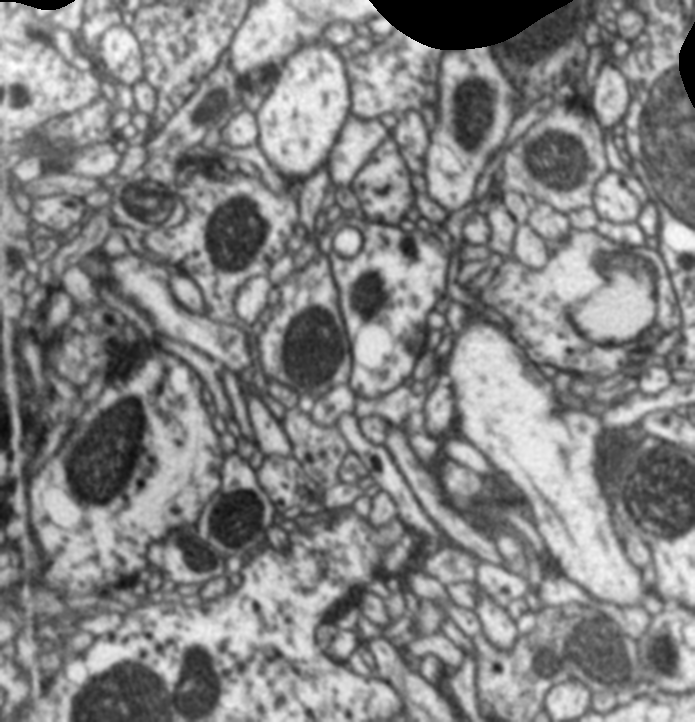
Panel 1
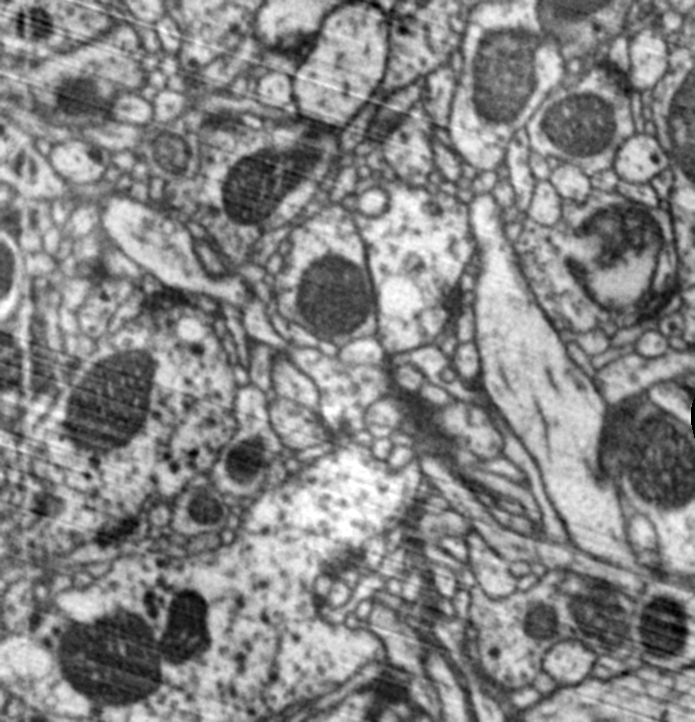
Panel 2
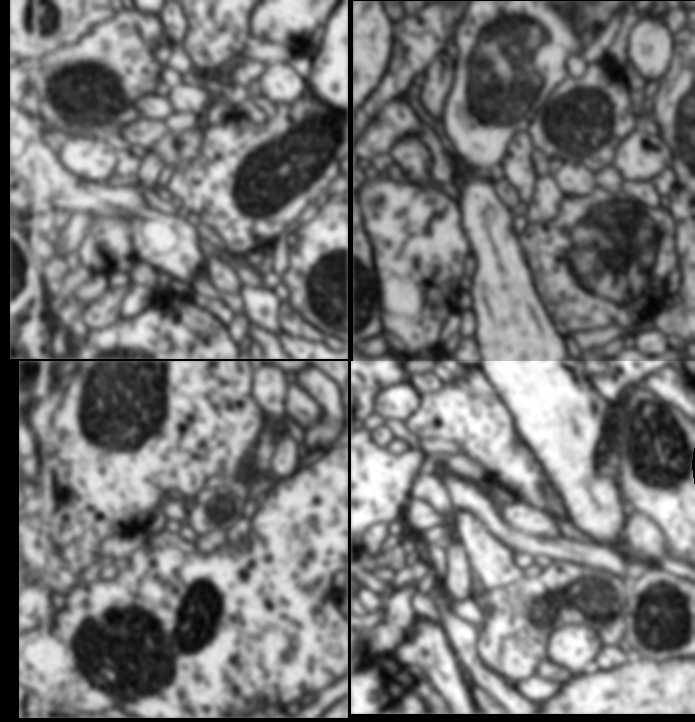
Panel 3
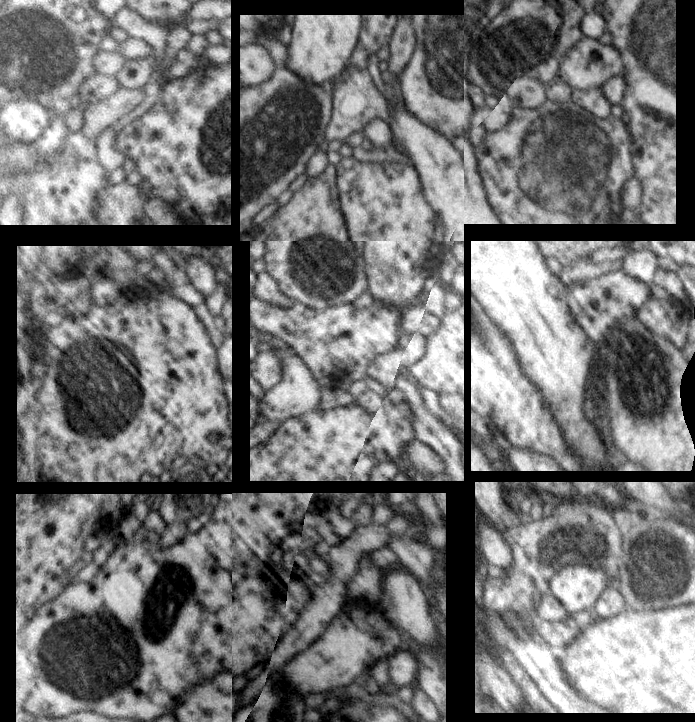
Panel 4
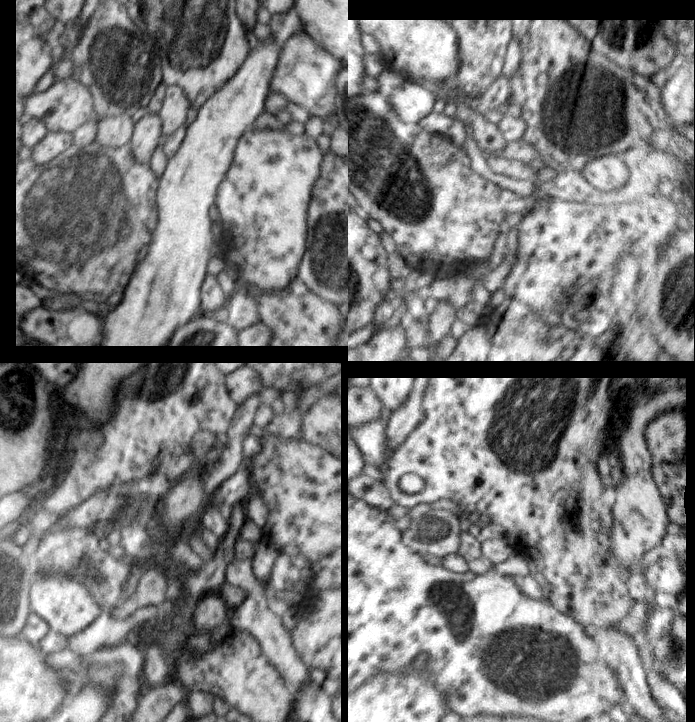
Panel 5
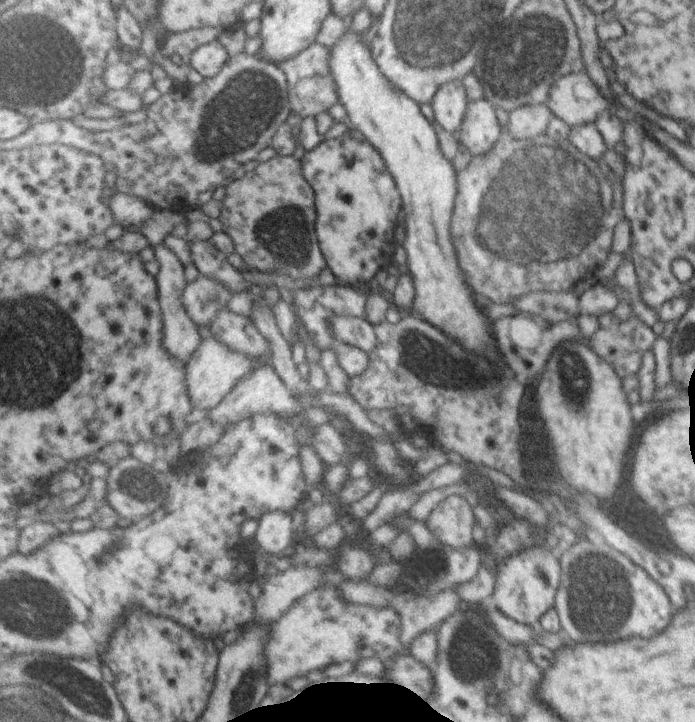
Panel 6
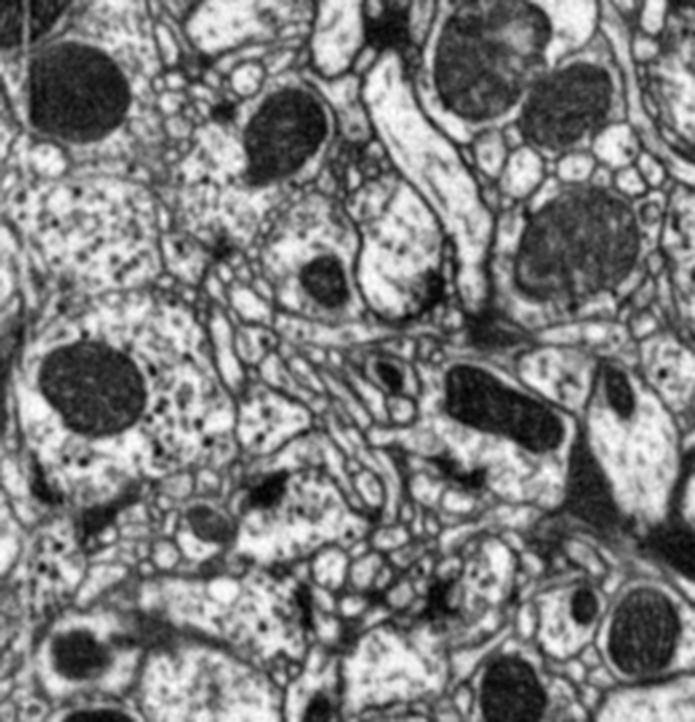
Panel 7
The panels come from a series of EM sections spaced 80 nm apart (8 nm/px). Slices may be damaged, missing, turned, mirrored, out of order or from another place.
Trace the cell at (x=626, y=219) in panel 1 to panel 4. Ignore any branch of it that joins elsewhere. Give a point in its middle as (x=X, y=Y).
(x=589, y=65)

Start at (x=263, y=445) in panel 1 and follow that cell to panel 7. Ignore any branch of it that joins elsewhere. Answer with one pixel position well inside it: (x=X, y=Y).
(x=314, y=450)

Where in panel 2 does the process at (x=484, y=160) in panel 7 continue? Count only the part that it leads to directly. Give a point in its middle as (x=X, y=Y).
(x=522, y=177)

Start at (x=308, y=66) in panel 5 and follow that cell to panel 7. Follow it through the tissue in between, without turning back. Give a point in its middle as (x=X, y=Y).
(x=355, y=127)

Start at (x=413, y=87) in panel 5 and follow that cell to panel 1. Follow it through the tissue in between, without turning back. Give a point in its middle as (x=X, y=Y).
(x=243, y=131)

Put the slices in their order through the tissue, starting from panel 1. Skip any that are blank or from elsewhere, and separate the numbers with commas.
1, 2, 3, 4, 5, 6, 7

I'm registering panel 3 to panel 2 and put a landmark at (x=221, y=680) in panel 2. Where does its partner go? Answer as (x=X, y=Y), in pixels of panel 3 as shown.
(x=240, y=675)

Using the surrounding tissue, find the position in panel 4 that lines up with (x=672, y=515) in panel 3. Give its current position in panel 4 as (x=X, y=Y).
(x=663, y=458)

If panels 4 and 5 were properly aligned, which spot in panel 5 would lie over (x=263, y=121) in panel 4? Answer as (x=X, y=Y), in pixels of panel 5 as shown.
(x=388, y=151)

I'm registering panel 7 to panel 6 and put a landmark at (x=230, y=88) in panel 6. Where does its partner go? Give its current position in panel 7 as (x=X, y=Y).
(x=277, y=111)

